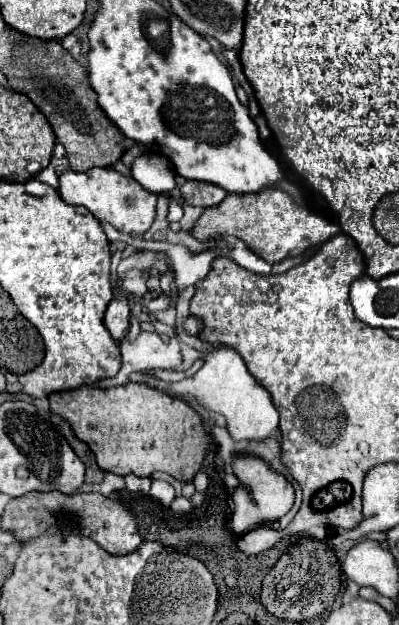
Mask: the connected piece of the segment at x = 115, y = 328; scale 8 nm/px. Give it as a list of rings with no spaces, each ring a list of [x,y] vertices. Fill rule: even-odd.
[[[126,297],[112,299],[112,303],[106,309],[104,325],[116,341],[126,339],[128,329],[130,329],[130,309],[128,309],[128,299]]]

